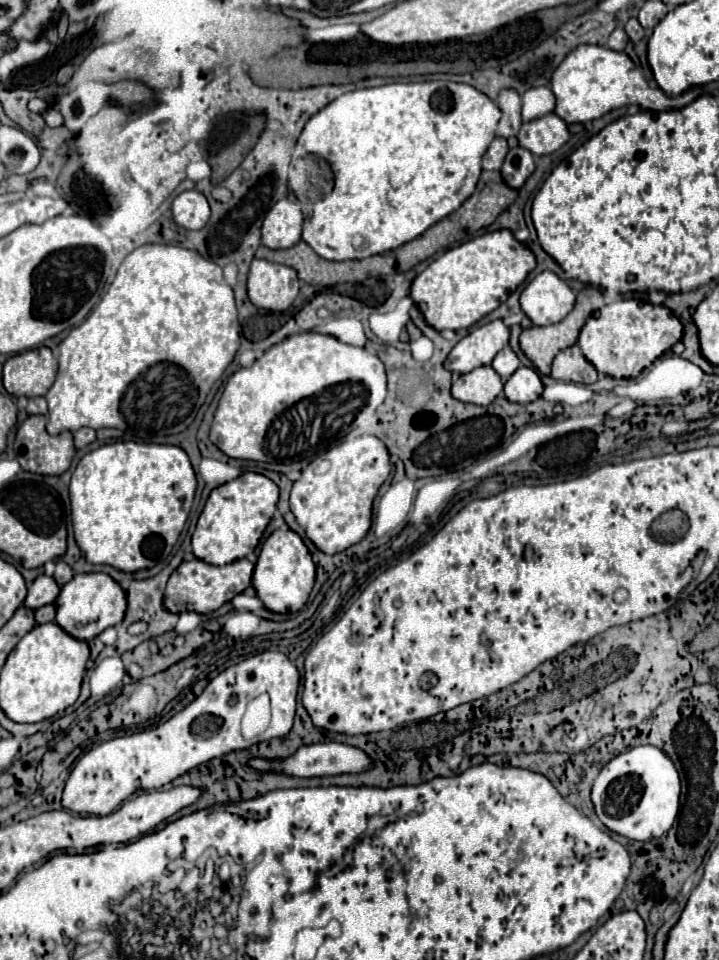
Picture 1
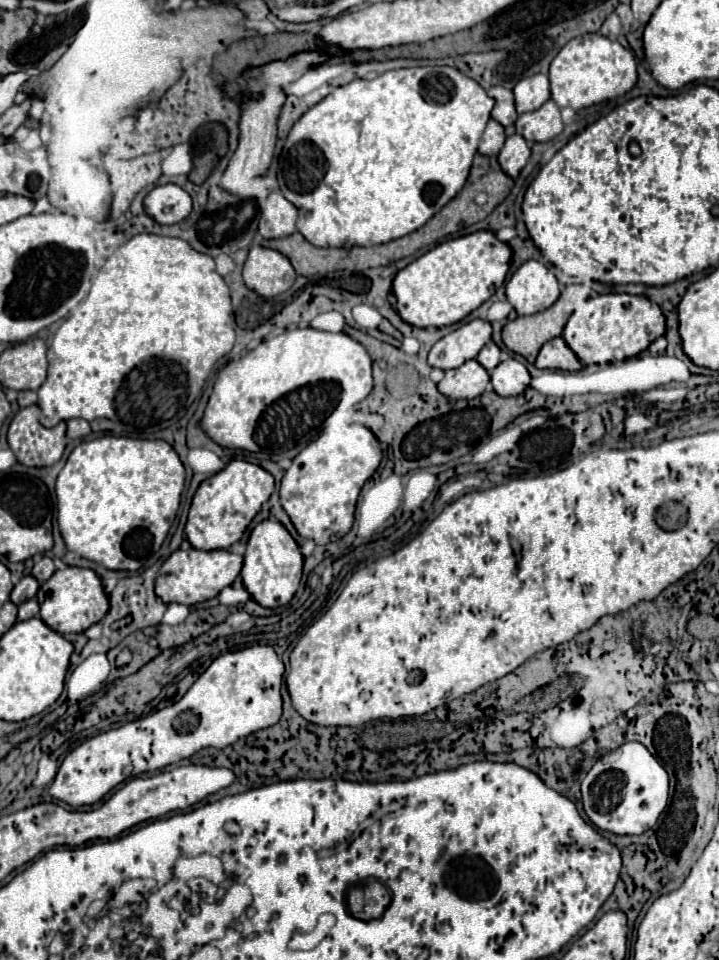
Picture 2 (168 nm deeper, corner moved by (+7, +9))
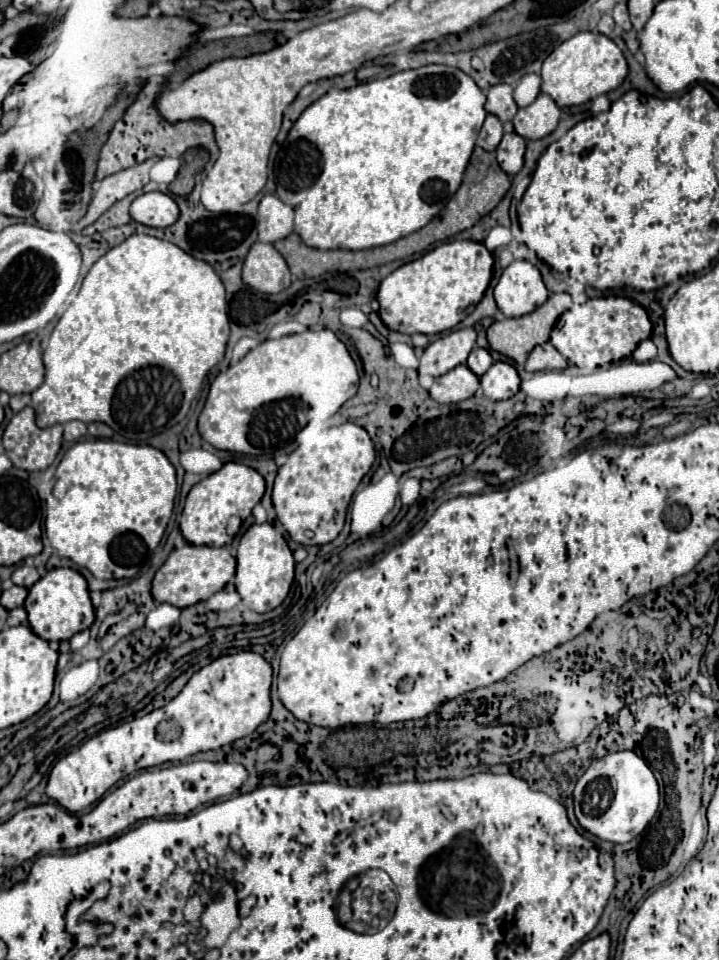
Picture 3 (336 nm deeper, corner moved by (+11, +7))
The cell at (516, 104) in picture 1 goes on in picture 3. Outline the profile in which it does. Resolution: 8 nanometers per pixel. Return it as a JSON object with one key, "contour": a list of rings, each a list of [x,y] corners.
{"contour":[[[509,84],[505,86],[491,86],[487,92],[487,104],[485,110],[493,116],[497,116],[501,122],[513,120],[517,114],[517,104],[513,100],[513,88]]]}

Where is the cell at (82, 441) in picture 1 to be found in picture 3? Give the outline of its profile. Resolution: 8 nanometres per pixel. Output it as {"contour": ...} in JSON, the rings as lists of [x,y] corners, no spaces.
{"contour":[[[73,420],[73,422],[67,422],[67,424],[65,424],[63,440],[67,440],[67,442],[75,442],[75,440],[81,440],[83,436],[87,436],[87,426],[85,426],[85,422]]]}

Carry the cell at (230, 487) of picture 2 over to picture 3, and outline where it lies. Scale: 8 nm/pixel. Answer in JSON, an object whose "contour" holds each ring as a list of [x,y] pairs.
{"contour":[[[227,462],[221,470],[213,472],[211,476],[207,476],[205,480],[201,480],[191,488],[185,500],[183,514],[178,516],[179,524],[174,528],[179,529],[187,543],[191,542],[197,546],[227,546],[231,542],[231,536],[227,534],[229,518],[235,514],[241,516],[243,520],[249,518],[255,504],[261,502],[263,494],[265,494],[265,478],[257,470],[245,464]]]}

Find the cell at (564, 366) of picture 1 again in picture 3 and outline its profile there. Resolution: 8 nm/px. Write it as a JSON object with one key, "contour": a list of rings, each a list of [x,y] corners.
{"contour":[[[551,342],[539,344],[537,348],[533,348],[533,352],[527,358],[525,370],[527,372],[539,372],[539,370],[565,370],[567,368],[567,360],[557,352],[557,348]]]}

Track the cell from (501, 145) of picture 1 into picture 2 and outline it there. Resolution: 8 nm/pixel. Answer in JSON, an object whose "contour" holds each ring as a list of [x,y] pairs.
{"contour":[[[489,120],[483,136],[481,136],[481,142],[479,142],[479,152],[485,154],[485,156],[495,156],[499,154],[499,150],[503,148],[503,142],[505,142],[505,132],[503,132],[503,126],[495,120]]]}

